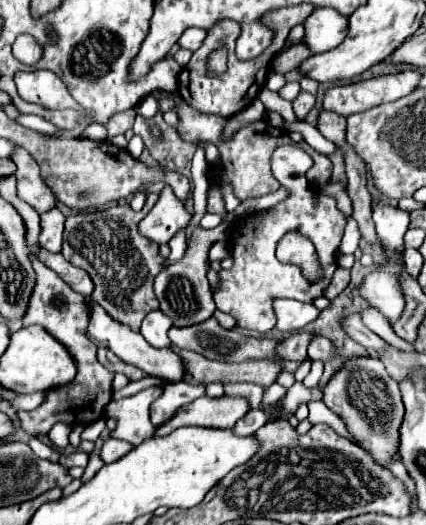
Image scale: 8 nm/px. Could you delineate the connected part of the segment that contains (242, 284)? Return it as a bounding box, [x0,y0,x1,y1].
[214,145,346,333]

